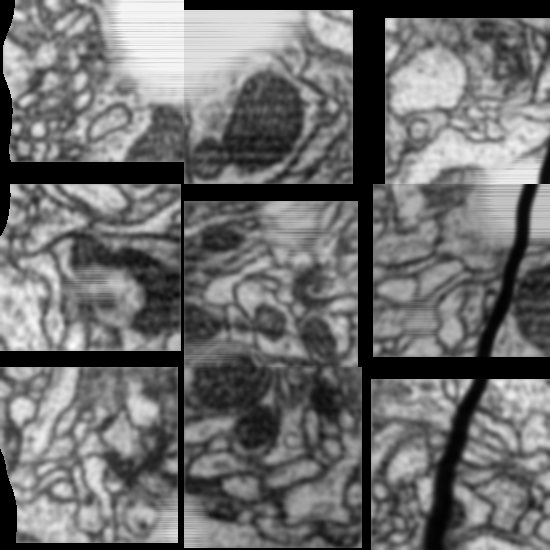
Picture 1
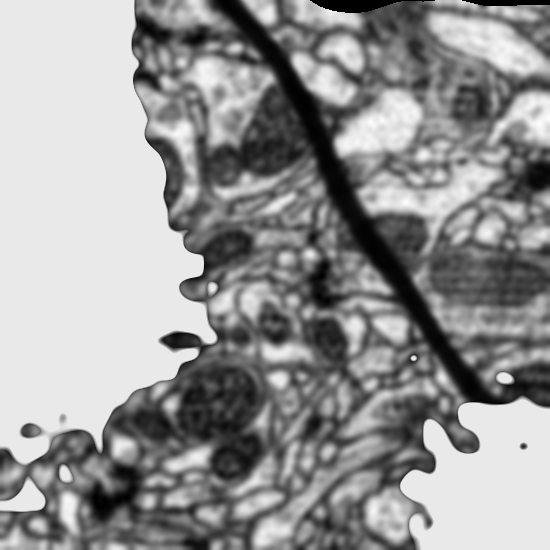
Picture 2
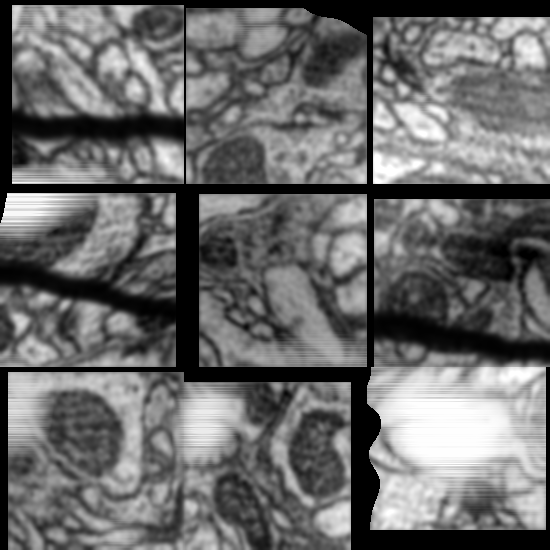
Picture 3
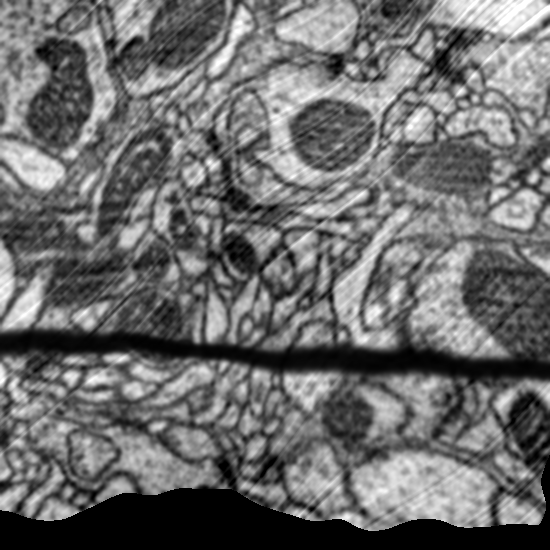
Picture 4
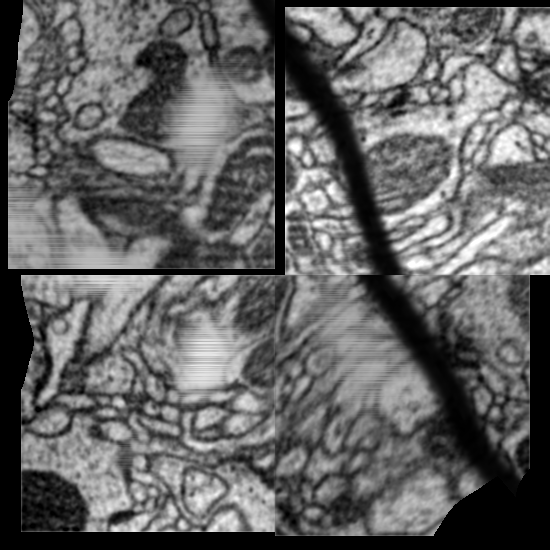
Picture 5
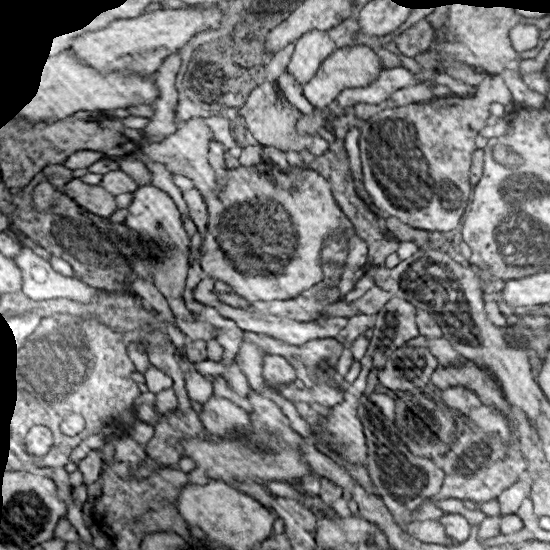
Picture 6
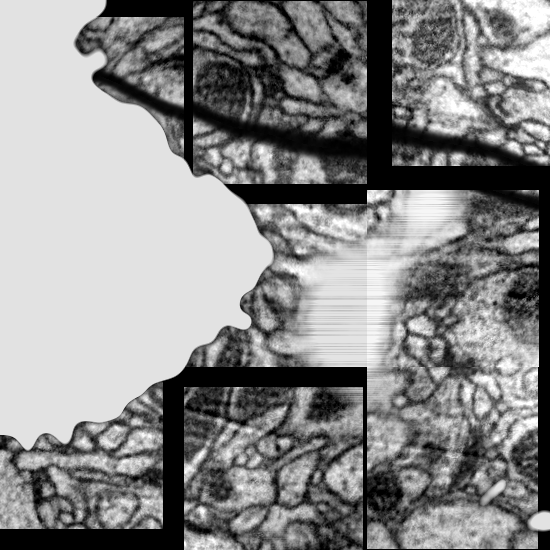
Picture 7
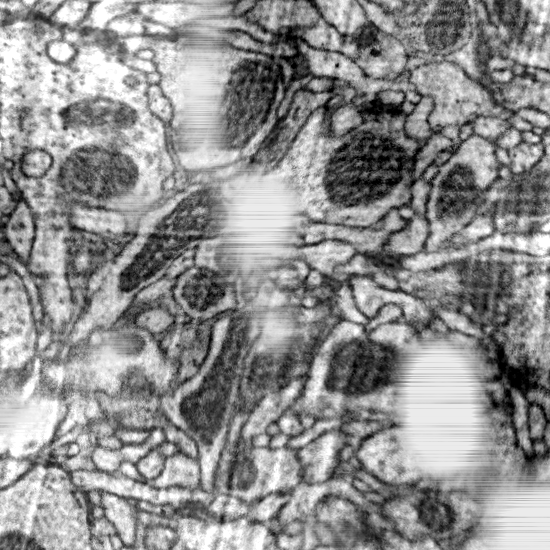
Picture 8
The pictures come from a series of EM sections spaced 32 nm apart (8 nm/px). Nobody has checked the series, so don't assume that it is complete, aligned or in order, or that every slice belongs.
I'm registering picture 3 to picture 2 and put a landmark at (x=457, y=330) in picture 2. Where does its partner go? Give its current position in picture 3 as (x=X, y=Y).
(x=540, y=166)

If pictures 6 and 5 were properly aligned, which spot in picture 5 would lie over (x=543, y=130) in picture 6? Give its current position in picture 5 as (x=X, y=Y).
(x=142, y=0)

